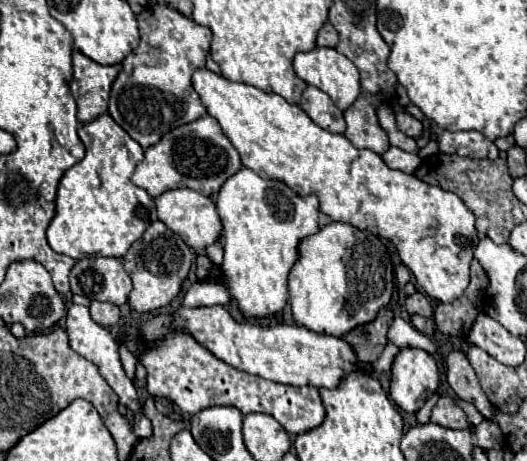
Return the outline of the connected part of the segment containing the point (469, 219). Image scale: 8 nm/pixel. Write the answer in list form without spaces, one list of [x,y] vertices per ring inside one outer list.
[[[197,70],[193,76],[193,88],[201,96],[207,112],[217,118],[225,136],[237,148],[245,168],[251,168],[263,178],[283,180],[301,196],[313,192],[319,198],[319,210],[331,220],[353,224],[359,230],[369,230],[375,236],[393,242],[399,258],[415,276],[417,286],[433,300],[451,302],[463,294],[469,284],[469,264],[473,260],[473,250],[479,238],[475,228],[475,214],[455,192],[431,186],[413,174],[387,168],[377,152],[369,148],[359,150],[343,134],[325,132],[297,104],[289,104],[279,94],[267,94],[255,86],[231,82],[219,74],[213,74],[211,70]]]

